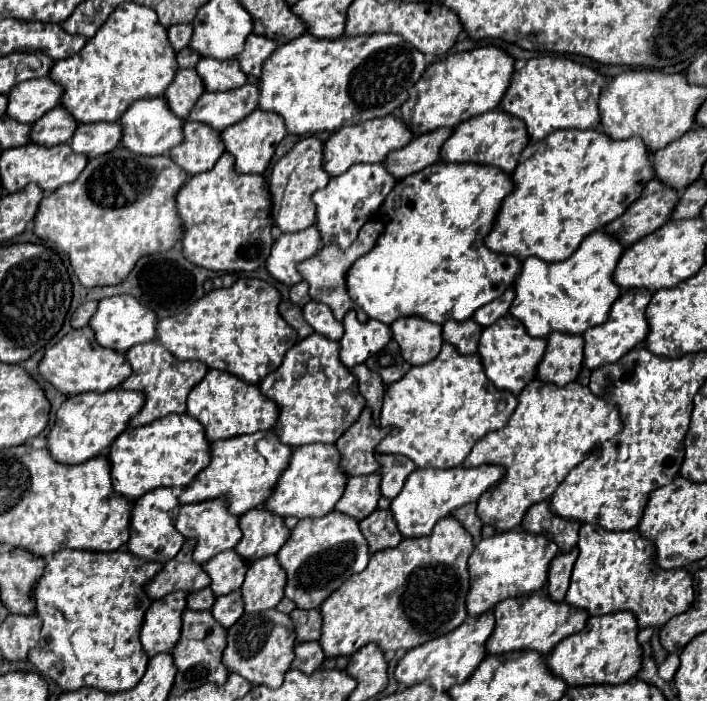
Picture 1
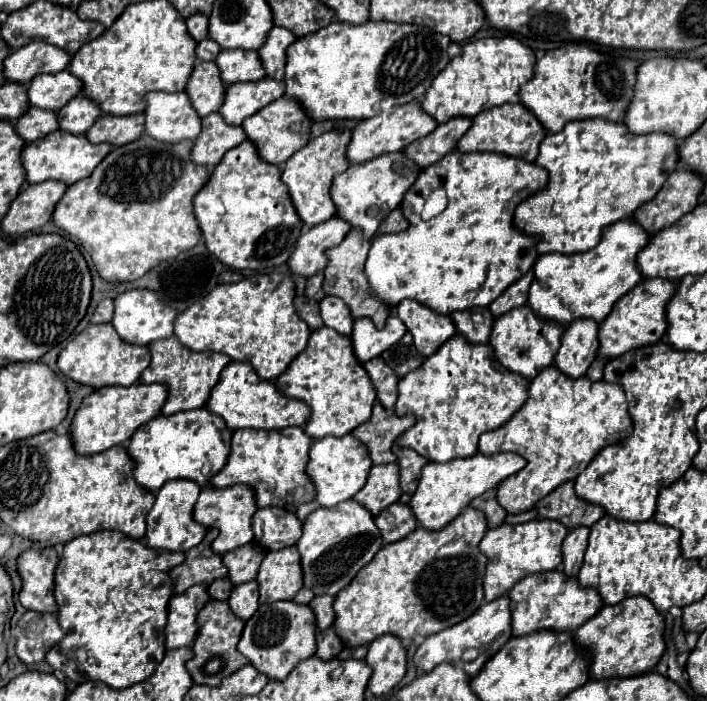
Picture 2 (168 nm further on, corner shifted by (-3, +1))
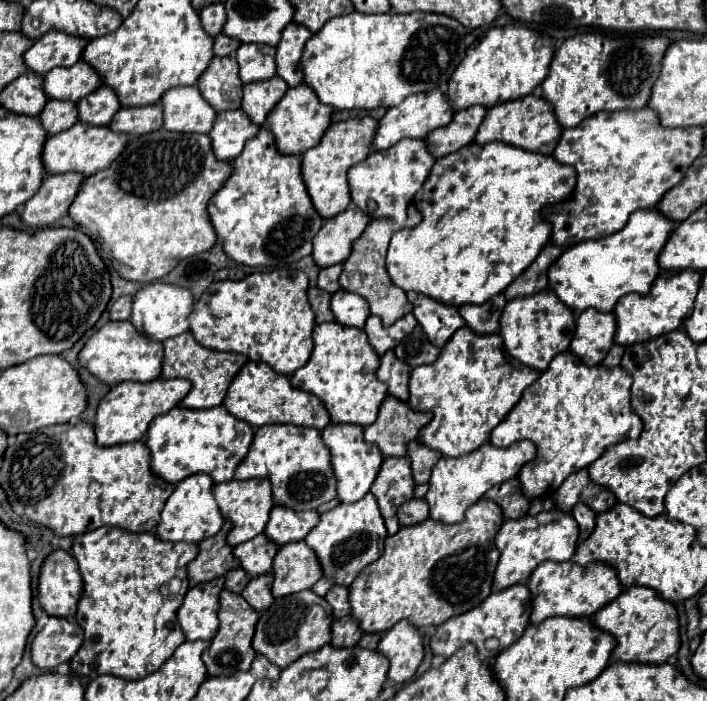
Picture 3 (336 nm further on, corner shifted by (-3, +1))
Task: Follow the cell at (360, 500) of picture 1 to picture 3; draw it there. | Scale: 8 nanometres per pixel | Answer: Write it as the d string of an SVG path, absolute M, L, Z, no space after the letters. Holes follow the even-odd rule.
M405 456L385 458L371 486L371 492L377 498L377 504L389 534L395 534L399 530L397 508L413 498L413 488L415 488L415 482L411 476L409 460Z

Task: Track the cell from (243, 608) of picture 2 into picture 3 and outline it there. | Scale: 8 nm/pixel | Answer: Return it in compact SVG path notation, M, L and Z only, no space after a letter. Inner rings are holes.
M261 574L257 578L251 578L249 584L245 586L245 590L241 592L241 596L245 598L245 602L261 612L261 610L267 610L273 602L273 596L271 596L271 582L273 582L273 576L271 574Z

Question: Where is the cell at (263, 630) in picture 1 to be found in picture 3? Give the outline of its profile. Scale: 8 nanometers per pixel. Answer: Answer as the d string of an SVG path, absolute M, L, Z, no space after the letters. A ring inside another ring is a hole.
M303 590L285 598L277 598L265 612L261 612L255 636L253 636L253 650L257 654L263 654L269 658L277 668L287 668L291 662L295 662L305 652L315 652L323 644L331 640L331 626L333 616L331 608L325 602L325 598L313 594L311 590Z

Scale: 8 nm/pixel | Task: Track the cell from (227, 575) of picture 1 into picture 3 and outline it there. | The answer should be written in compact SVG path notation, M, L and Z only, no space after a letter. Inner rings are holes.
M259 534L253 540L247 540L245 544L235 546L233 554L241 562L241 568L253 578L253 576L271 572L273 556L277 554L277 550L279 548L265 534Z

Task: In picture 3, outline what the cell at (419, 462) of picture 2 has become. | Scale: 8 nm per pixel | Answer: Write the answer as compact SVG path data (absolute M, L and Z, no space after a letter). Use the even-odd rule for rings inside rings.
M409 442L407 446L407 456L411 460L411 470L413 470L413 480L417 484L425 484L429 482L429 476L431 476L431 468L435 466L435 462L441 458L439 452L431 450L431 448L425 448L423 444L419 442Z

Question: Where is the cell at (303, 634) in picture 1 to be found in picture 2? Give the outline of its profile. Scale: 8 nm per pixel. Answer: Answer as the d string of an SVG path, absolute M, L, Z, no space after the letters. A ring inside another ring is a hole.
M315 596L311 600L311 608L315 610L315 616L317 616L317 626L319 630L323 628L329 628L333 622L335 622L335 610L333 610L333 596Z

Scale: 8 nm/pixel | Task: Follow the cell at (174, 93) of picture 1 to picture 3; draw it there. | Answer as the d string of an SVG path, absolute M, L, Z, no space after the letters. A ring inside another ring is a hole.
M231 56L211 60L211 66L199 76L197 88L201 96L213 106L215 112L237 110L241 106L241 80L237 62Z

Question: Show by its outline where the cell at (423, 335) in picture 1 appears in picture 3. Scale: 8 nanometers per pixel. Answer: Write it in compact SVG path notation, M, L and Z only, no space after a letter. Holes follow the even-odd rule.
M407 292L407 298L413 304L413 316L433 346L441 348L455 334L455 330L465 326L465 320L455 306L443 306L441 302L417 292Z

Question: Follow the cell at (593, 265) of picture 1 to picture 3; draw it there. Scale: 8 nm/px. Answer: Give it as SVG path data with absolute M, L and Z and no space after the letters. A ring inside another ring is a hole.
M655 208L637 210L629 216L629 222L617 234L567 248L547 272L549 288L573 312L583 312L587 308L613 312L621 296L631 292L649 292L651 282L659 272L657 256L673 228L675 224Z

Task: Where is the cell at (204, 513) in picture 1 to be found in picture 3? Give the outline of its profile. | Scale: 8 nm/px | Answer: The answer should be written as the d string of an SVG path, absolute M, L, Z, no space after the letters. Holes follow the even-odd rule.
M253 478L253 480L229 480L229 482L221 482L213 486L213 496L217 500L217 506L223 514L225 520L229 520L233 524L229 536L227 536L227 544L229 546L237 546L243 544L255 536L259 536L265 530L265 524L269 520L269 510L273 508L273 500L271 500L271 482L267 482L265 478Z

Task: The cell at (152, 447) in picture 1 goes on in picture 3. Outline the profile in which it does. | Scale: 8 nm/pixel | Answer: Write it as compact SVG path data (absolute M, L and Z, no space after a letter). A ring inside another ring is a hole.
M223 406L209 410L173 408L155 418L147 430L145 446L151 452L151 470L167 484L177 484L191 474L207 474L215 484L233 478L237 464L245 458L253 440L253 428L233 418Z

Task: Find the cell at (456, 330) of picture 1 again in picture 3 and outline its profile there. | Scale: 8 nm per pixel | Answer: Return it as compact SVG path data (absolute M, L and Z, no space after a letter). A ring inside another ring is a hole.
M499 294L497 298L491 298L483 306L461 306L459 314L475 334L489 336L499 330L499 316L503 308L505 308L505 296Z

